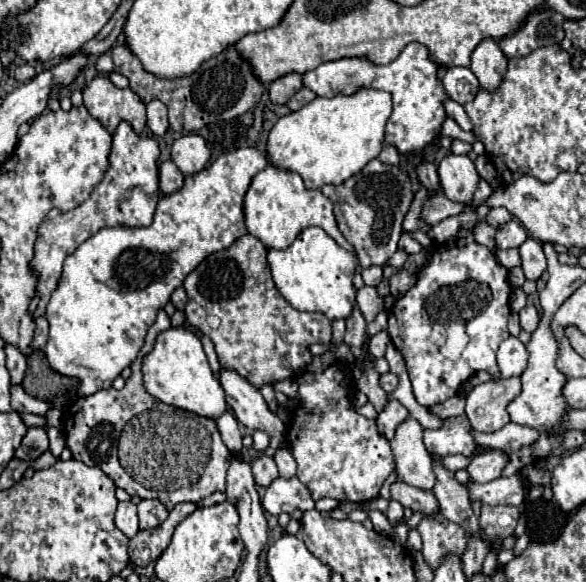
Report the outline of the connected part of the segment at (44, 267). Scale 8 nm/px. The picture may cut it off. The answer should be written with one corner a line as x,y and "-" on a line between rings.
122,121
116,129
116,135
112,137
112,151
108,155
110,167
104,173
102,181
92,189
90,197
68,213
60,213
58,209
52,209
44,217
34,243
34,257
30,261
30,269
38,275
36,295
40,297
38,309
32,315
34,319
46,313
46,305
50,301
52,291
58,285
64,259
70,253
74,253
74,249
78,249
78,245
82,245
86,237
92,237
104,227
118,227
118,225
148,227
150,225
158,203
158,157
160,157
160,149
156,139
136,135
134,129
126,121

